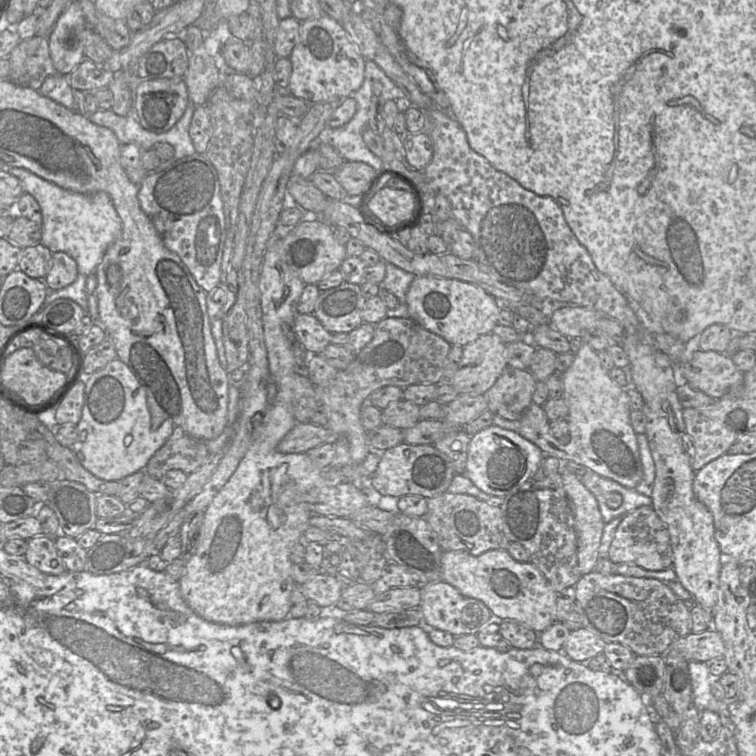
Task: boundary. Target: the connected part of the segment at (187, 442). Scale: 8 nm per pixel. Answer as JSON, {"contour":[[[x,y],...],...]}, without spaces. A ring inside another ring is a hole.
{"contour":[[[175,426],[166,443],[149,460],[145,471],[158,480],[172,469],[189,475],[197,471],[209,455],[206,441],[189,435],[180,426]]]}

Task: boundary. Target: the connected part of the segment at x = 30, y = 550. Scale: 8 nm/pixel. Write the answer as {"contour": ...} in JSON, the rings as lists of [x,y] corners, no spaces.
{"contour":[[[47,535],[27,540],[26,561],[47,575],[62,575],[67,570],[55,546],[55,539]]]}

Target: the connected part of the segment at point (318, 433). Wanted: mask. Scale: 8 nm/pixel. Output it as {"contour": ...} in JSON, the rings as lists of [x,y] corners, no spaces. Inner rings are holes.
{"contour":[[[297,423],[279,442],[277,450],[284,454],[306,453],[322,444],[336,443],[338,436],[313,423]]]}

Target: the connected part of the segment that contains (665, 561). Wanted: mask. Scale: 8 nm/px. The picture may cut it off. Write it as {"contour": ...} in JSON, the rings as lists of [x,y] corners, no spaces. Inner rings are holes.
{"contour":[[[641,506],[623,516],[611,543],[608,558],[616,565],[635,564],[650,571],[673,567],[674,556],[668,528],[652,506]]]}

